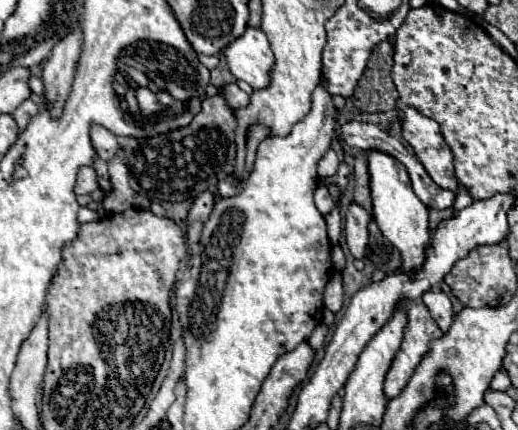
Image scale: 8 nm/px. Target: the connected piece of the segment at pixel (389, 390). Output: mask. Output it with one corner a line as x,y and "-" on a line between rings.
414,302
408,310
408,326
406,326
406,336
402,342
400,352
396,354
390,372
384,382
384,394
386,400
396,398
402,392
402,386
410,380
410,374
418,368
422,358
428,354
428,346
432,340
442,338
442,330
430,316
428,308
422,302

